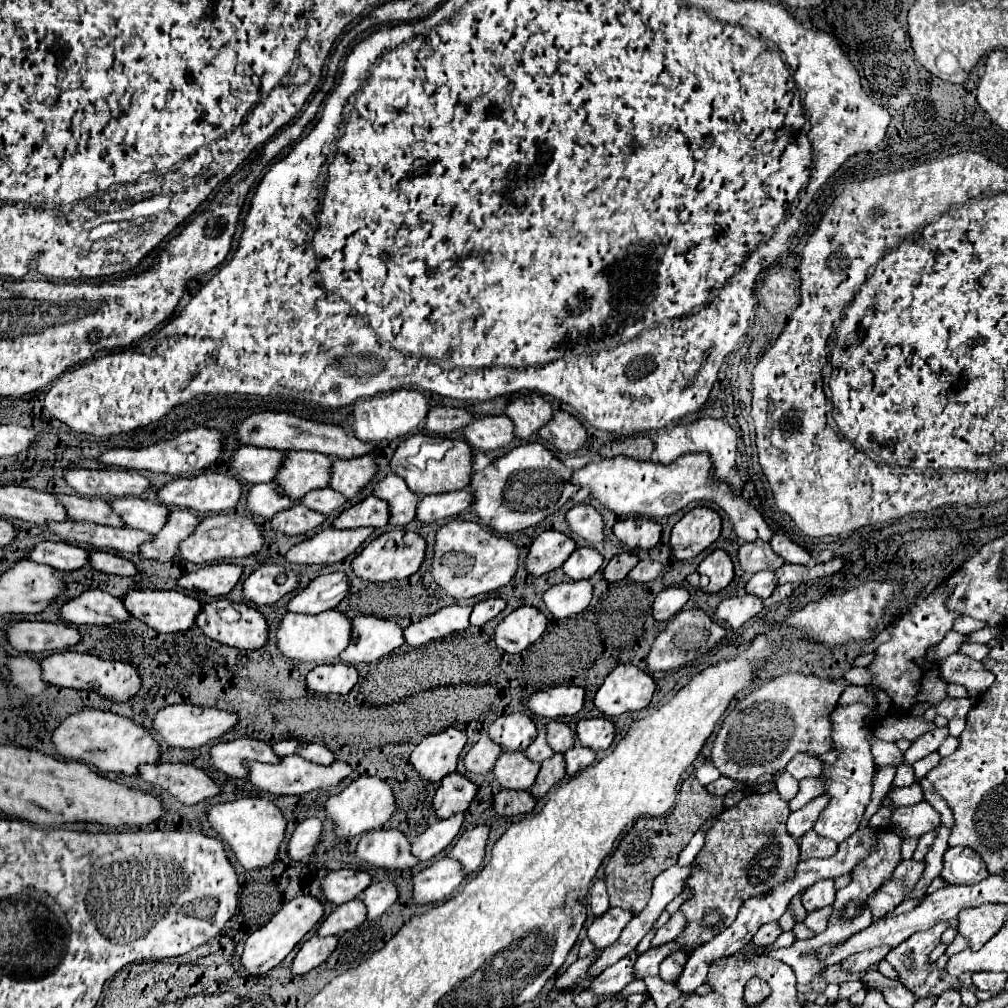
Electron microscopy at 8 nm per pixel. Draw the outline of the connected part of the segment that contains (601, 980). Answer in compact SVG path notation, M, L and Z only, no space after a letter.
M637 950L629 952L625 958L617 960L613 966L605 968L593 982L591 982L591 990L595 990L597 996L611 996L617 994L619 990L623 990L629 982L633 982L633 962L637 960Z

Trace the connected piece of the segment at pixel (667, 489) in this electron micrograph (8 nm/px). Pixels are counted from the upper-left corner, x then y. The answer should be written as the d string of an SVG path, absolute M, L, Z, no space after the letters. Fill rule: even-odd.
M685 454L671 464L651 462L651 460L633 460L625 456L615 458L603 458L599 462L591 462L583 466L581 470L575 470L571 476L571 482L589 488L593 496L603 504L605 508L613 510L619 516L647 516L647 518L663 518L669 514L675 514L683 510L687 504L695 500L711 500L721 510L727 512L727 516L733 522L733 528L739 538L745 542L763 540L769 542L773 532L763 520L763 516L755 510L755 506L745 500L741 494L735 492L735 488L729 482L717 480L713 476L713 462L709 454Z

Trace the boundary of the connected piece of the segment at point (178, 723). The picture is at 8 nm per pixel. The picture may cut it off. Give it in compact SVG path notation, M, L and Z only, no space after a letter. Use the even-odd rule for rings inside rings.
M173 704L165 706L163 710L157 712L153 720L155 732L169 744L169 746L179 746L179 748L201 748L211 740L217 740L231 732L239 722L239 716L233 712L225 712L219 708L201 708L195 704Z

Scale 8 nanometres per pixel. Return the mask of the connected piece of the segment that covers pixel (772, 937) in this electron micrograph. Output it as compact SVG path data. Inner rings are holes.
M769 922L769 924L759 928L759 932L751 940L751 946L753 948L761 948L761 946L767 946L767 944L773 944L781 932L783 930L781 930L779 922Z

